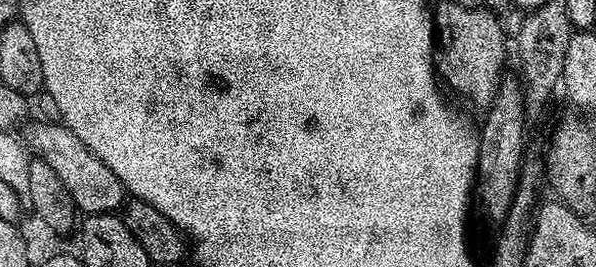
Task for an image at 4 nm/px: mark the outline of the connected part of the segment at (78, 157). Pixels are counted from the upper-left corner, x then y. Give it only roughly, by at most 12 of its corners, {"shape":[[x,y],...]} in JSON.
{"shape":[[62,123],[24,136],[83,214],[111,214],[126,192]]}

